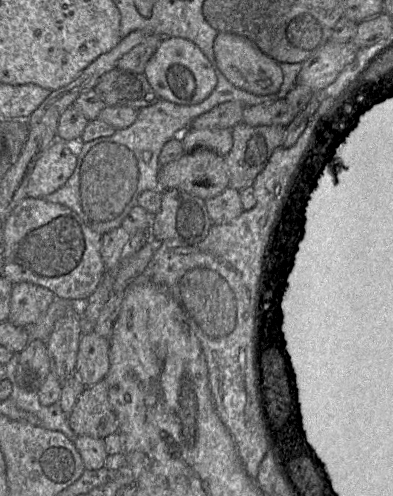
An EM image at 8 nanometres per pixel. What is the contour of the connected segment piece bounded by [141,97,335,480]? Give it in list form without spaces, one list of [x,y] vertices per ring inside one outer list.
[[[328,97],[321,101],[315,113],[310,117],[304,131],[291,147],[280,147],[271,155],[267,165],[257,175],[251,186],[256,199],[252,209],[243,211],[238,217],[226,224],[213,224],[206,238],[196,245],[188,245],[178,240],[162,241],[150,260],[145,273],[141,276],[143,282],[152,282],[164,289],[181,308],[205,356],[209,385],[216,412],[233,438],[245,472],[254,480],[268,449],[273,449],[264,424],[255,368],[255,320],[262,273],[262,257],[290,181],[302,155],[302,159],[304,159],[310,152],[322,116],[332,105],[334,98]]]

